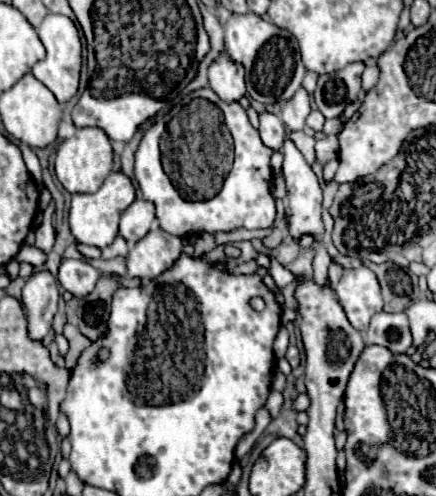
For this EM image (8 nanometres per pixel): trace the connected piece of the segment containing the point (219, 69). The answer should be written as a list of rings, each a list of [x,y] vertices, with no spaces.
[[[221,54],[217,62],[209,68],[209,84],[213,92],[223,102],[239,102],[241,96],[245,96],[245,74],[243,68],[227,58],[227,54]]]

